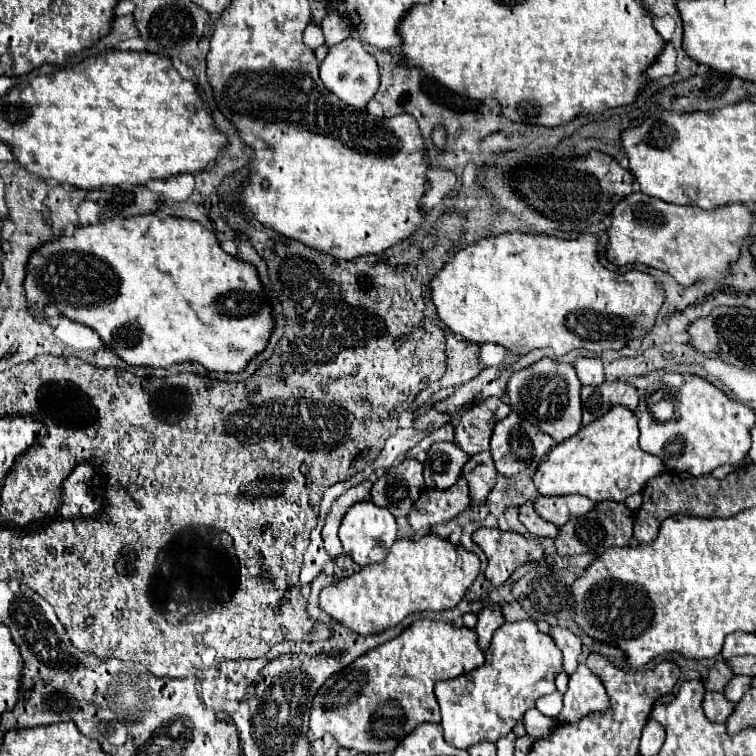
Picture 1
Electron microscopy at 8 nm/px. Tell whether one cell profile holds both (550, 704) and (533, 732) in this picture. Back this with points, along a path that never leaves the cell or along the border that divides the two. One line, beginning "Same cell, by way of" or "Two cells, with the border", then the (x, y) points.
Two cells, with the border (535, 707), (542, 714), (544, 714), (544, 716), (557, 718)

